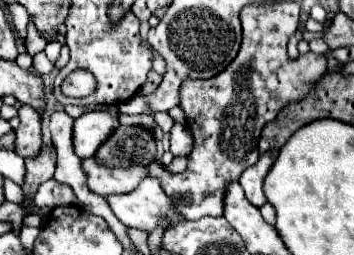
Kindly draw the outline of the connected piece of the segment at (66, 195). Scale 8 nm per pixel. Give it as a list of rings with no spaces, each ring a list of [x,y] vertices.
[[[48,180],[48,182],[40,184],[40,190],[34,194],[34,200],[24,210],[26,210],[26,214],[32,214],[32,210],[36,210],[36,208],[44,208],[44,206],[58,208],[58,206],[70,206],[70,204],[76,204],[74,192],[64,184]]]

